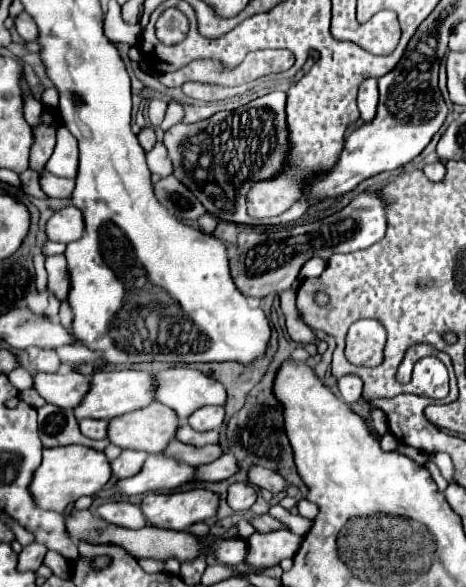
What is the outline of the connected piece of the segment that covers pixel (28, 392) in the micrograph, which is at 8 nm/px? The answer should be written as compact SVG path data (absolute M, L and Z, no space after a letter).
M34 388L26 389L19 392L16 399L17 402L23 400L36 409L40 408L40 406L43 406L46 403Z

